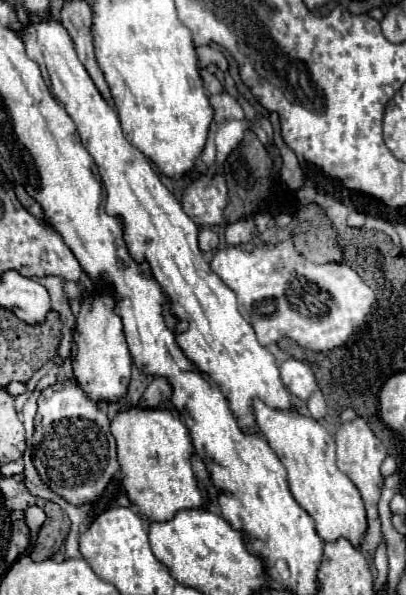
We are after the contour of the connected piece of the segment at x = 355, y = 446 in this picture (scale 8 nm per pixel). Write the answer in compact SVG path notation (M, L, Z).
M355 418L353 422L341 424L337 428L337 432L335 432L335 442L337 442L337 468L351 478L351 482L359 488L359 492L363 496L363 502L365 502L367 532L365 532L365 538L361 542L361 550L365 554L369 554L369 558L373 558L375 550L383 542L381 522L379 522L379 514L377 514L377 502L379 502L381 488L383 488L383 476L381 476L379 468L381 468L381 462L387 456L387 450L385 450L383 442L373 434L373 430L369 428L369 424L363 418Z

